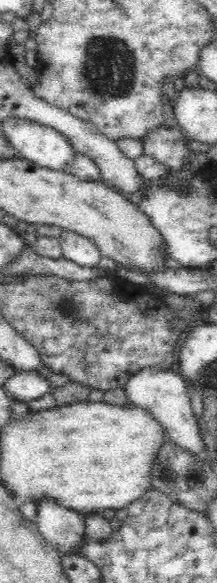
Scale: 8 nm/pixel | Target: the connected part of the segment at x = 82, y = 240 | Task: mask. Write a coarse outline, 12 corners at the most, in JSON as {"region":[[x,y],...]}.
{"region":[[64,231],[63,258],[79,266],[97,267],[97,245],[83,235]]}

